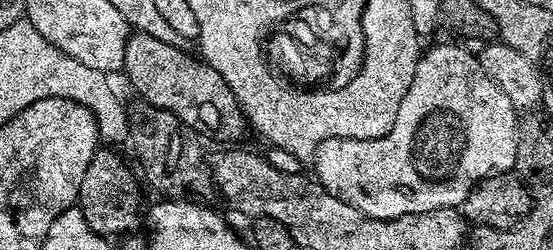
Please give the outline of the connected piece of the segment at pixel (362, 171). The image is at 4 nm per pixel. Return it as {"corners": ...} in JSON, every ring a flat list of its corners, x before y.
{"corners":[[453,44,457,45,437,45,424,50,415,79,411,79,411,87,403,95,403,103,399,103,395,127,387,135,379,139,336,137,317,148,316,180,335,199,351,203,363,215,386,221,408,213,459,207,480,181,495,173,510,172,516,166,519,110,483,71,480,60,474,54,472,57,464,44]]}

